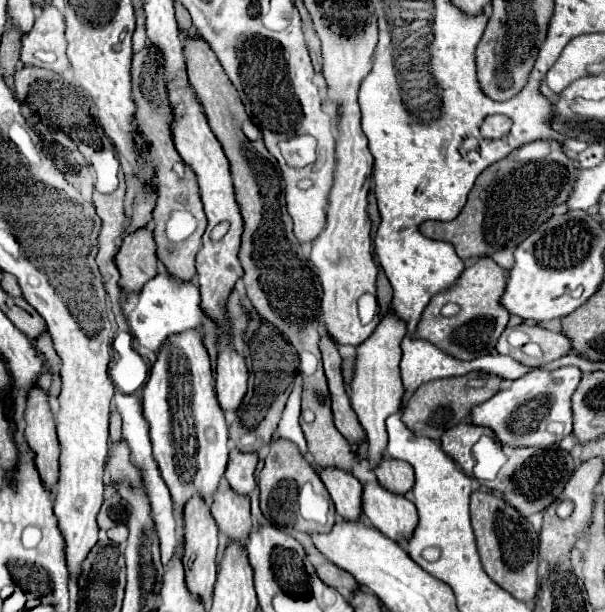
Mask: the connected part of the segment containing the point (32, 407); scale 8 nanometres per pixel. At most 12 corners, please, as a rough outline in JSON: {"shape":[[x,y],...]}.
{"shape":[[45,392],[25,406],[25,440],[49,488],[59,476],[55,420]]}

